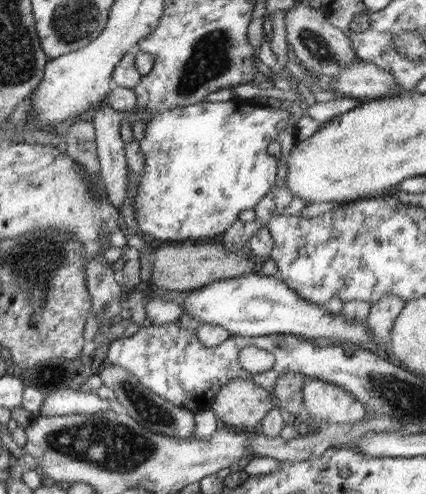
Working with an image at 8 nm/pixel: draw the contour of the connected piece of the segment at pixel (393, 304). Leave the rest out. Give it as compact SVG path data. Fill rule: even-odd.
M386 296L371 304L371 311L366 320L366 325L372 331L376 342L389 340L394 321L406 304L398 296Z

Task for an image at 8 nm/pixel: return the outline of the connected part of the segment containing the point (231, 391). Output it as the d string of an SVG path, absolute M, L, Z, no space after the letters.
M232 379L221 386L207 407L226 427L250 432L276 406L274 394L252 379Z

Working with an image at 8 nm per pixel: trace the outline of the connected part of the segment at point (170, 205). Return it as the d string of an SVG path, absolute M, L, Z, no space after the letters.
M239 97L222 102L200 101L152 115L145 124L144 137L139 140L139 150L144 154L144 169L137 180L134 204L138 231L153 236L162 244L222 236L239 220L242 211L253 210L275 187L280 160L268 153L268 145L277 140L286 163L298 141L295 123L286 109L256 105L250 99Z

